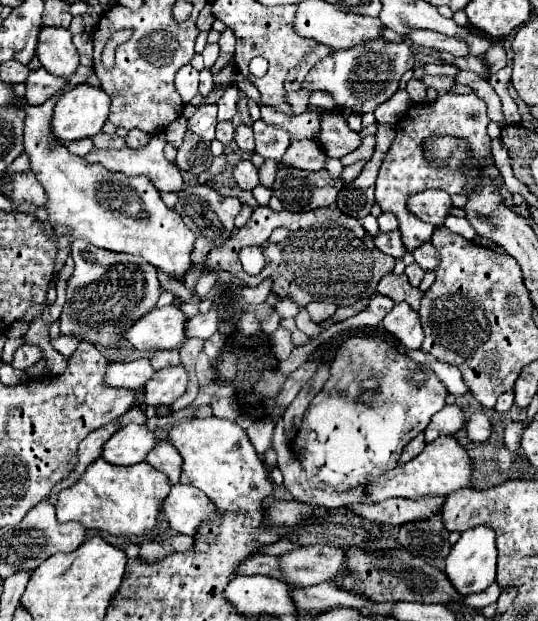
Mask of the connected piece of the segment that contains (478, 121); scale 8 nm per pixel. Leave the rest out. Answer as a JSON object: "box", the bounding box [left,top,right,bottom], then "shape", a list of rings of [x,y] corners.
{"box":[376,93,490,251],"shape":[[[446,93],[438,97],[434,103],[416,103],[412,105],[404,119],[396,123],[396,139],[392,141],[392,147],[388,149],[388,155],[384,157],[376,181],[376,203],[382,209],[392,211],[400,221],[400,233],[404,247],[408,251],[414,251],[422,243],[430,241],[434,227],[430,223],[422,223],[406,209],[406,199],[410,193],[418,193],[424,189],[444,189],[449,195],[460,194],[466,196],[466,177],[448,173],[444,167],[426,163],[422,155],[422,143],[432,135],[454,135],[470,141],[474,165],[472,167],[486,167],[486,161],[490,159],[490,137],[486,133],[488,125],[486,117],[486,103],[478,99],[474,93],[468,95],[452,95]]]}

